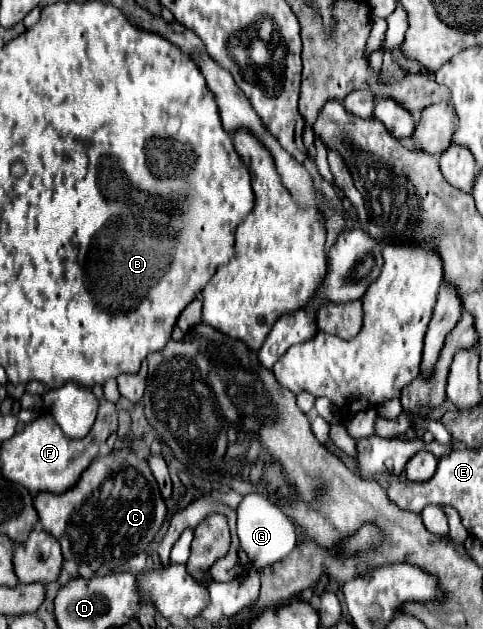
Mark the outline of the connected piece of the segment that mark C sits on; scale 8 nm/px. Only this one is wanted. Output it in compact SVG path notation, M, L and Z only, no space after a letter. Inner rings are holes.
M129 448L95 458L91 466L81 474L81 480L63 494L39 492L35 496L35 510L43 522L43 528L61 542L65 560L77 562L79 566L87 566L95 574L113 572L127 564L133 556L143 552L151 544L167 516L165 500L159 492L159 486L151 474L147 460L135 456Z

